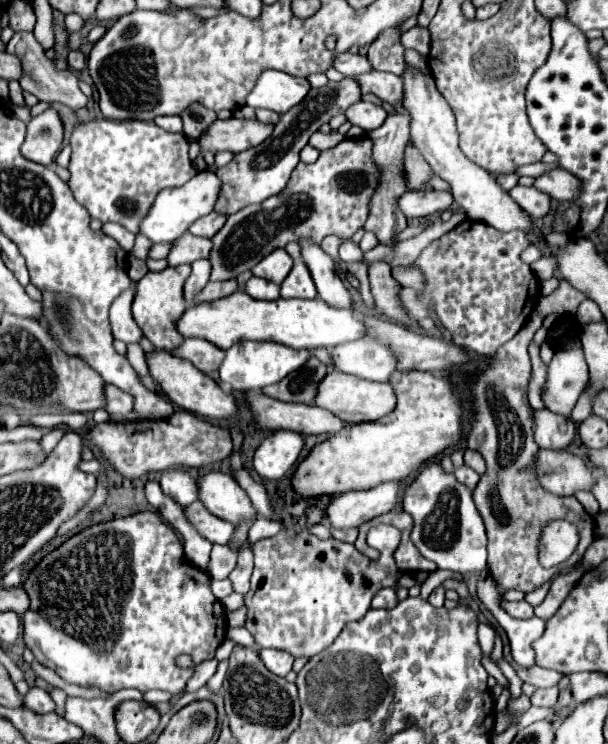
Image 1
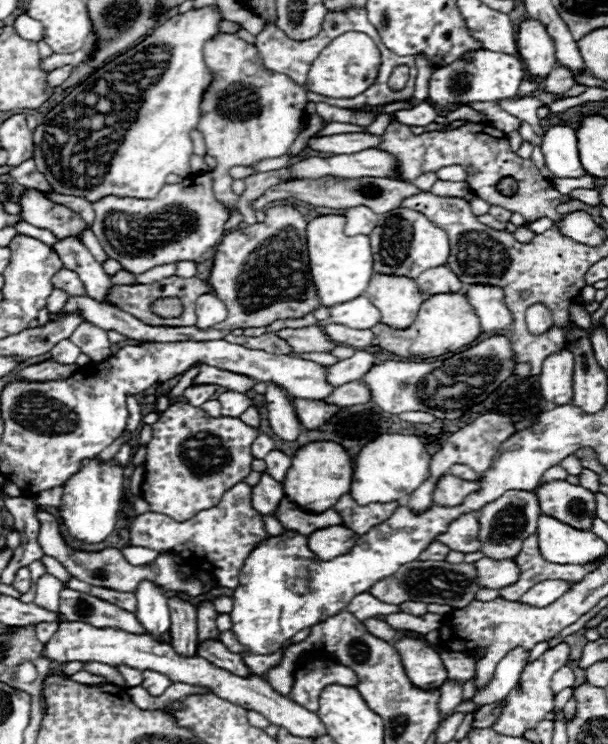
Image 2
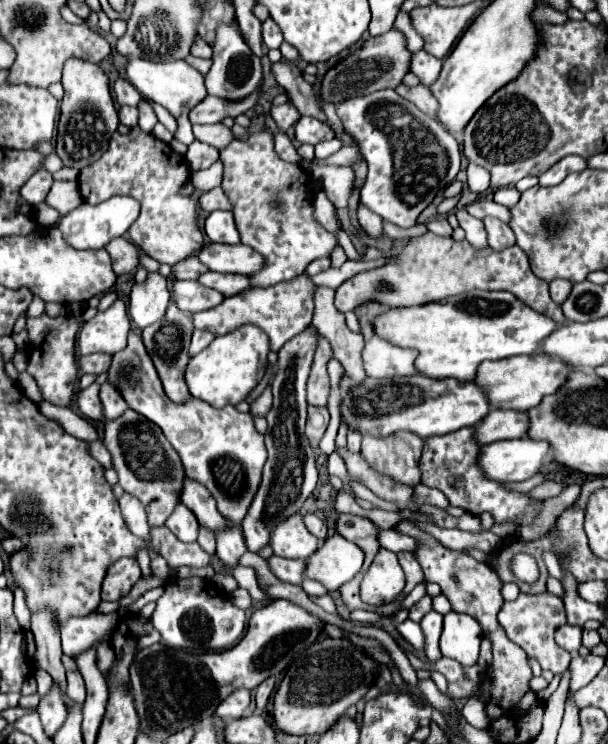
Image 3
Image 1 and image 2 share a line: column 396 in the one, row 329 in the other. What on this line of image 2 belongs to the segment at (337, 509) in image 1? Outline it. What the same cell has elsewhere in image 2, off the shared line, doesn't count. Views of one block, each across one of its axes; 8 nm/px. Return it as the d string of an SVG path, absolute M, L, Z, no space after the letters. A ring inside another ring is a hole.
M472 284L466 298L474 306L484 332L502 332L512 324L510 310L504 304L504 292L498 286Z

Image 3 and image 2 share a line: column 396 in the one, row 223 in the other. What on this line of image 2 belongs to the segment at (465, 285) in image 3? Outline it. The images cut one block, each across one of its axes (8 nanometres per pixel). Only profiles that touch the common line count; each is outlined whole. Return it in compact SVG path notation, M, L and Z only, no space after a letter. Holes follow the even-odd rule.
M274 206L274 208L266 210L266 220L264 222L256 222L252 226L246 226L244 230L238 228L238 230L226 234L222 238L222 242L214 250L214 264L212 264L212 270L210 270L210 276L208 276L208 284L212 286L214 294L228 308L228 318L224 322L208 328L208 330L196 330L194 326L192 328L156 328L156 326L148 326L148 324L142 324L140 320L136 320L134 316L118 310L116 306L96 302L90 296L70 296L60 312L62 314L76 312L76 314L80 314L84 318L84 322L96 324L102 330L116 330L116 332L120 332L120 334L124 334L124 336L128 336L128 338L132 338L136 342L140 342L140 340L150 340L150 342L222 340L234 328L256 328L256 326L268 326L274 320L302 318L302 316L314 312L316 308L320 308L316 286L314 286L314 280L312 280L312 274L310 274L310 262L308 262L308 250L306 250L306 220L304 220L304 216L294 206Z

